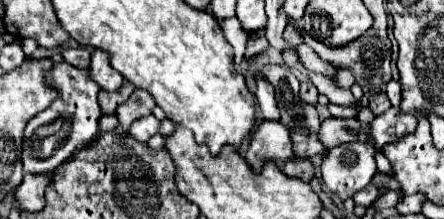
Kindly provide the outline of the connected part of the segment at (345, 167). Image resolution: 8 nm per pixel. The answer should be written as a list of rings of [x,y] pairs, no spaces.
[[[346,143],[330,149],[322,161],[322,179],[326,187],[342,201],[364,189],[376,169],[376,147],[372,143]]]

